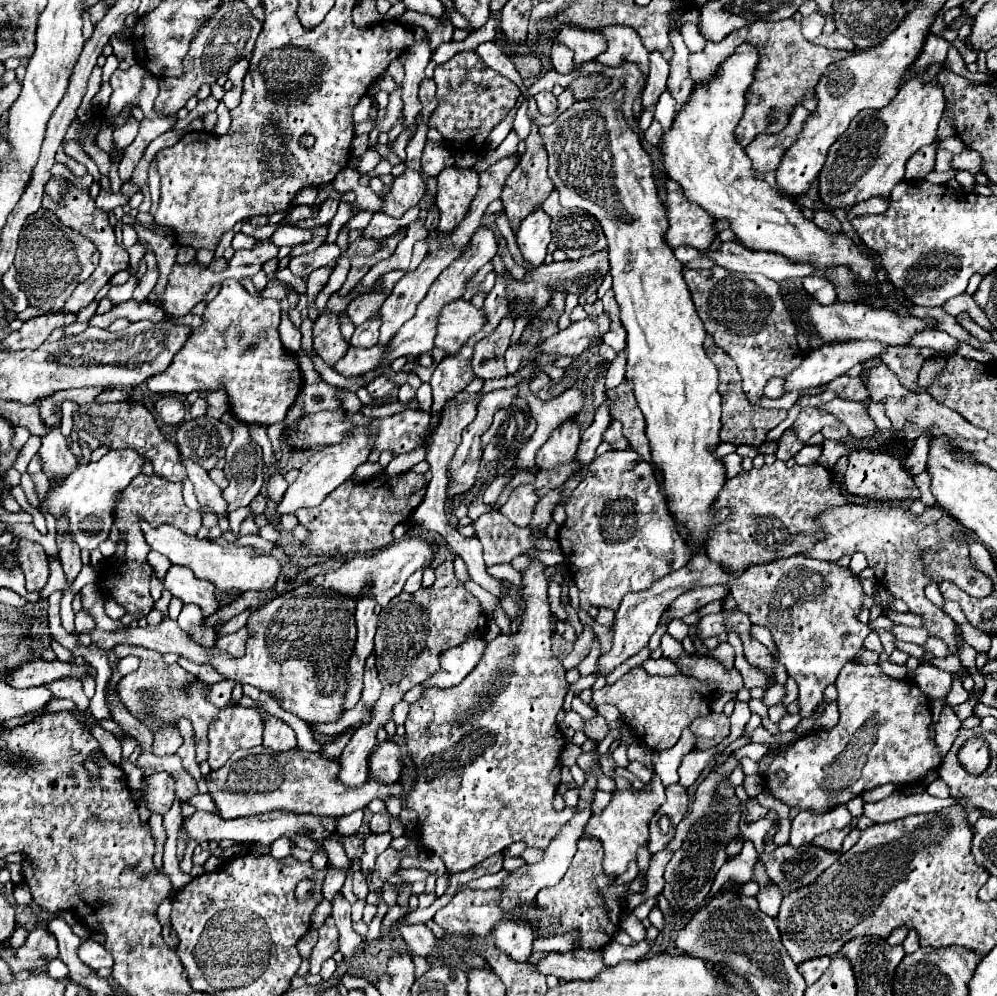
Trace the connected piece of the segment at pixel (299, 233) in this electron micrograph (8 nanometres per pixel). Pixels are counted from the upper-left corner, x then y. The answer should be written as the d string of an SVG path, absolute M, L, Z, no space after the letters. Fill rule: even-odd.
M283 226L277 228L277 232L269 238L277 246L297 246L313 240L313 230L311 228L297 228L297 226Z

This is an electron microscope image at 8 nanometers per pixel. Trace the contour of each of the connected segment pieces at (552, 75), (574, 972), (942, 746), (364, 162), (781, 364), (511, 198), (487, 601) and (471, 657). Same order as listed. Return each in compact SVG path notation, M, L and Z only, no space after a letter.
M578 66L576 69L574 68L574 70L566 76L560 76L560 74L555 70L550 70L541 78L536 79L535 82L528 88L533 90L533 96L541 91L552 91L553 86L555 85L560 85L563 88L566 88L578 77L580 67L581 66Z
M603 948L597 950L573 950L573 952L549 952L537 964L541 974L553 974L565 980L595 980L609 966L603 962Z
M949 704L943 706L941 710L941 716L939 716L939 724L937 724L937 746L939 746L939 754L941 754L941 760L943 756L949 752L951 744L955 742L957 738L957 732L961 728L961 720L957 718L957 714L953 712L953 708Z
M367 150L367 152L365 152L365 156L363 156L363 158L361 158L361 162L359 162L357 172L371 172L371 170L381 162L381 160L383 160L383 156L381 156L381 154Z
M721 266L711 270L685 270L685 282L707 334L715 338L719 348L733 356L743 378L743 392L757 406L771 378L787 378L801 364L795 324L779 284L761 274L741 276Z
M531 122L531 132L529 132L525 144L527 144L527 150L521 156L517 168L511 172L511 180L507 180L505 190L501 194L501 200L503 200L503 206L505 206L505 214L507 214L509 222L511 222L513 232L517 232L521 220L525 220L525 216L533 208L537 208L551 194L551 190L553 190L553 182L547 176L547 152L545 152L543 138L539 134L537 122Z
M471 579L464 583L467 591L473 594L480 601L483 611L487 615L492 615L495 607L499 604L499 598L487 592L481 586L473 582Z
M467 640L457 648L451 648L441 656L441 670L435 672L423 686L435 688L451 688L461 684L461 680L481 662L487 642L485 640Z

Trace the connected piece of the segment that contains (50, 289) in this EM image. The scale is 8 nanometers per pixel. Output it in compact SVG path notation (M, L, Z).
M41 208L25 220L19 236L15 268L17 282L27 294L31 306L39 306L43 310L61 310L73 290L97 268L97 262L99 252L95 244L73 228L65 226L51 210Z

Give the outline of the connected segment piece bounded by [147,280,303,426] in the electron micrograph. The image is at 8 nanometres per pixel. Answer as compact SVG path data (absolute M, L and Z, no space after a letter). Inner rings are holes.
M227 280L221 288L221 292L207 304L207 310L203 312L203 326L193 330L193 336L185 342L185 346L177 352L173 362L169 364L167 370L151 376L147 380L147 388L151 392L177 392L177 394L189 394L193 390L217 390L219 386L225 386L229 402L231 402L231 412L247 424L277 424L285 418L285 412L289 406L295 402L299 390L303 388L299 364L287 350L283 348L279 340L279 322L281 322L281 308L277 300L253 300L251 294L237 282L237 280ZM255 344L255 350L247 352L247 346Z

